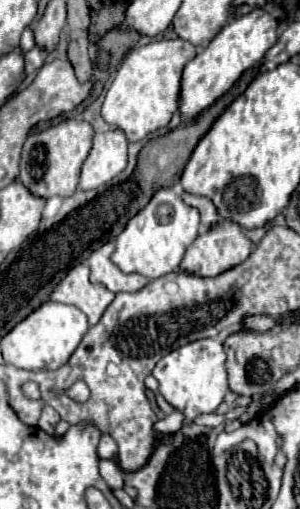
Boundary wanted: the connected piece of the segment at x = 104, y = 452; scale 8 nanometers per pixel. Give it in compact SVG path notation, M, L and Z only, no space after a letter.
M101 434L99 440L99 458L113 460L117 456L117 442L109 434Z

